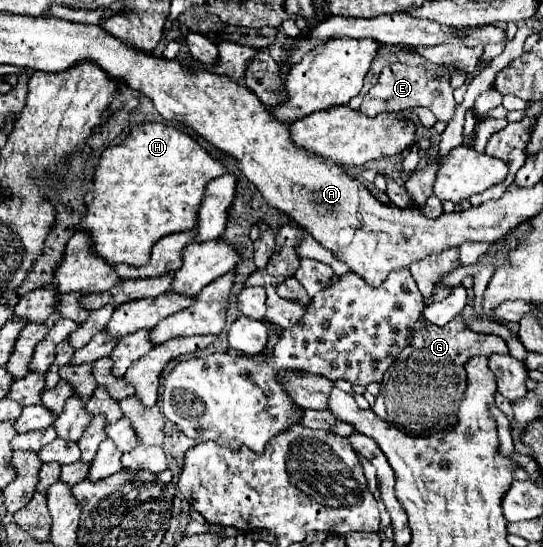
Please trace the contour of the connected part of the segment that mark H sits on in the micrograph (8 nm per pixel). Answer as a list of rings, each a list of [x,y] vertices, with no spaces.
[[[145,123],[145,125],[139,125],[131,131],[131,135],[121,143],[121,145],[115,145],[115,147],[109,147],[103,151],[101,155],[101,161],[97,165],[97,171],[95,171],[95,185],[93,185],[93,195],[95,199],[91,199],[91,203],[87,203],[87,209],[85,209],[85,215],[83,215],[83,223],[79,225],[79,231],[89,231],[91,233],[91,239],[93,239],[93,247],[95,251],[107,259],[111,265],[115,263],[129,263],[129,265],[143,265],[143,263],[149,263],[149,257],[151,257],[151,247],[165,235],[171,235],[171,233],[177,233],[177,231],[189,231],[195,227],[197,223],[197,207],[201,207],[201,199],[205,197],[205,187],[211,179],[217,179],[219,175],[225,175],[227,169],[221,161],[217,161],[215,157],[211,157],[191,135],[183,133],[181,129],[177,127],[171,127],[171,125],[163,125],[163,123]]]

